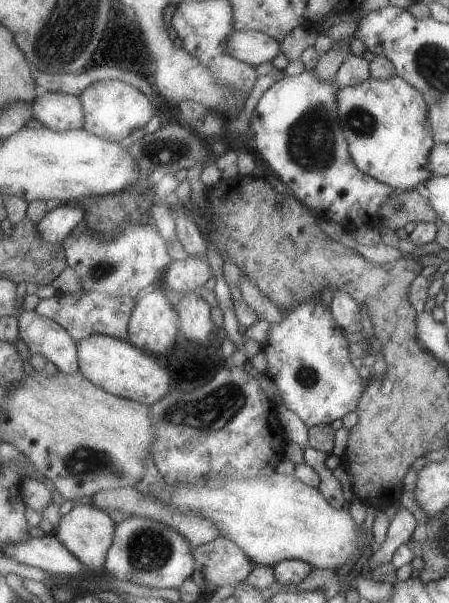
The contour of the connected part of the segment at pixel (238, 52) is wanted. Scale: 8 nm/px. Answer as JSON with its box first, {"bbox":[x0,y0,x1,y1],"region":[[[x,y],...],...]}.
{"bbox":[224,30,281,66],"region":[[[234,30],[224,45],[232,57],[253,66],[261,65],[266,61],[273,62],[276,55],[281,52],[278,39],[256,30]]]}

